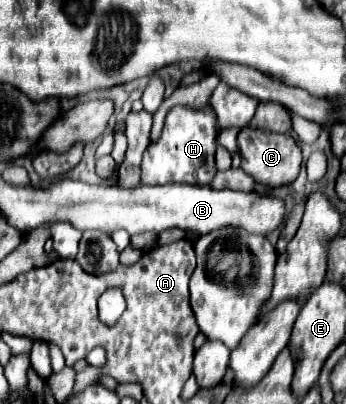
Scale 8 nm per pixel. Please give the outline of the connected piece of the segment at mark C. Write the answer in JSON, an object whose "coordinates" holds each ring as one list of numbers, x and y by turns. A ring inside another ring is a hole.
{"coordinates":[[246,127,238,135,238,147,240,147,240,155,242,155,242,171,252,175,252,179,260,185,284,187,284,185,290,185,300,173,302,151,288,133,284,133,284,135,260,133,260,131,252,131,250,127],[248,135,252,135,252,137,248,137]]}

